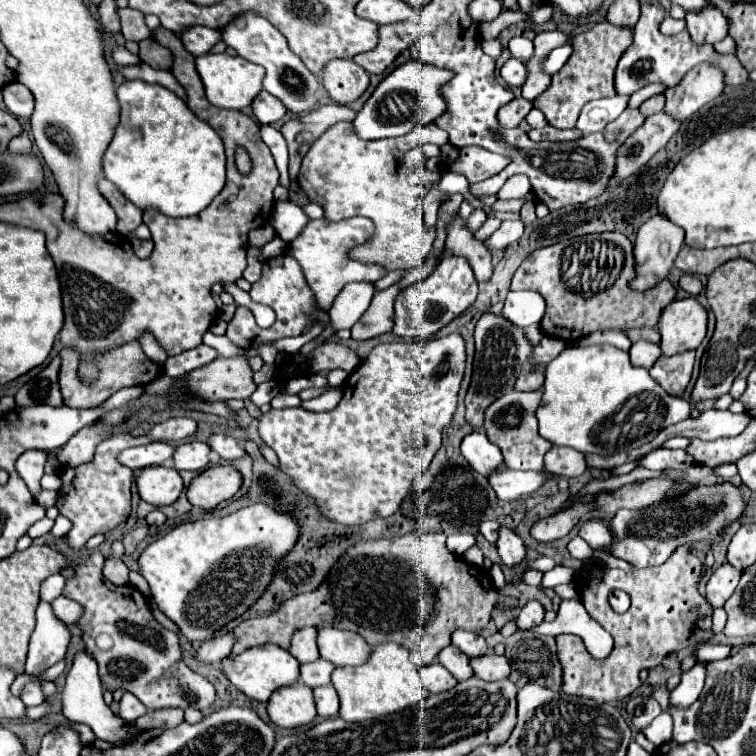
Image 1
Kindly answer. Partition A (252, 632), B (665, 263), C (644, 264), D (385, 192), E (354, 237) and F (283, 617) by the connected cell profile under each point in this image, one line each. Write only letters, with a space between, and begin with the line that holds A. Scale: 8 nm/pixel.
A F
B C
D
E

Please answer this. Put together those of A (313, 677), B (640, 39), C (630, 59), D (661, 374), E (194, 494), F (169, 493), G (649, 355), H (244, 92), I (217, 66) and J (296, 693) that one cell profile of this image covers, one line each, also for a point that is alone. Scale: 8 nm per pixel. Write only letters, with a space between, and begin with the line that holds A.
A
B C
D
E
F
G
H I
J

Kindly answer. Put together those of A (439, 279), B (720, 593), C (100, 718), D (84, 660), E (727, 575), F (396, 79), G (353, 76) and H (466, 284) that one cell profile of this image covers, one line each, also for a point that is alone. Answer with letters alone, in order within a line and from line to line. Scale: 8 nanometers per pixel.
A H
B E
C D
F
G

